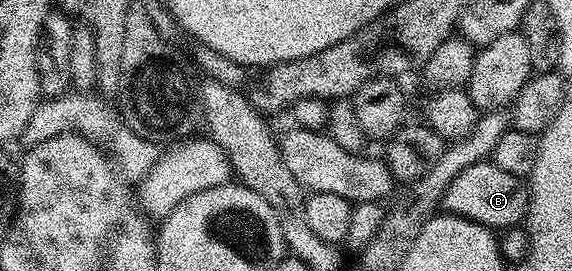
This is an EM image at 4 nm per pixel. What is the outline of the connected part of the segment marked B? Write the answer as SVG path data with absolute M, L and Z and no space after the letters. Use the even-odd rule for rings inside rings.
M484 161L457 173L449 189L445 189L441 207L449 215L460 215L492 229L508 229L518 228L526 220L530 204L531 193L524 180L505 173L505 169L497 169L494 161Z

